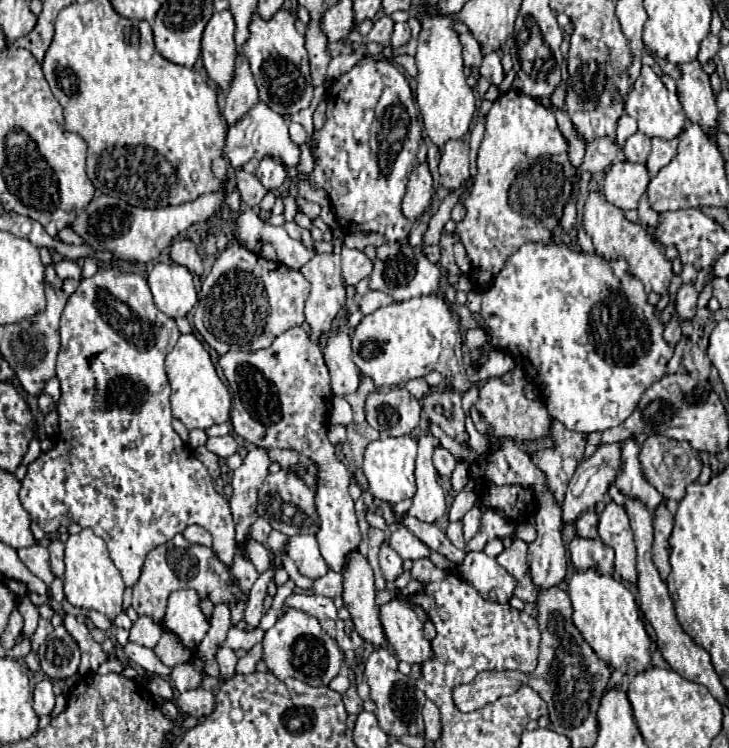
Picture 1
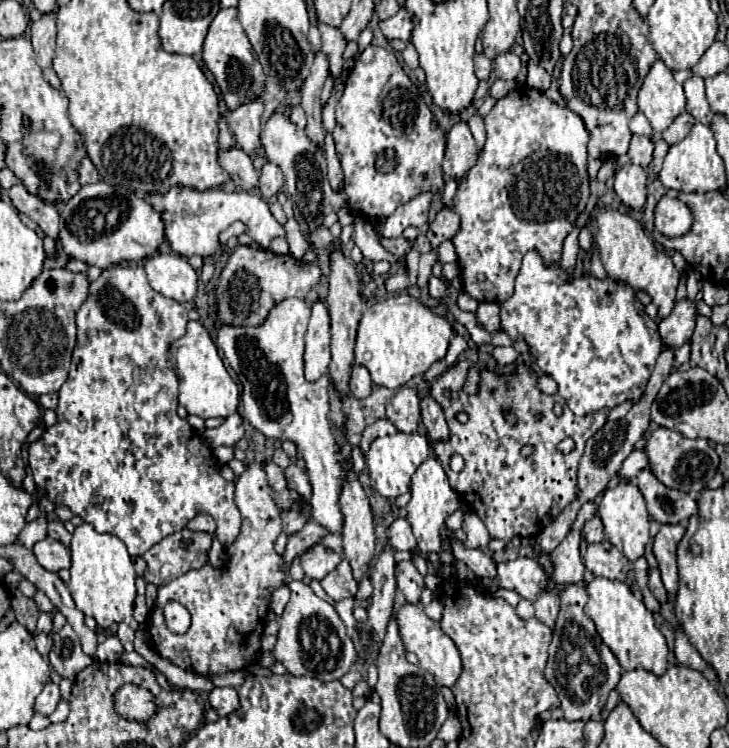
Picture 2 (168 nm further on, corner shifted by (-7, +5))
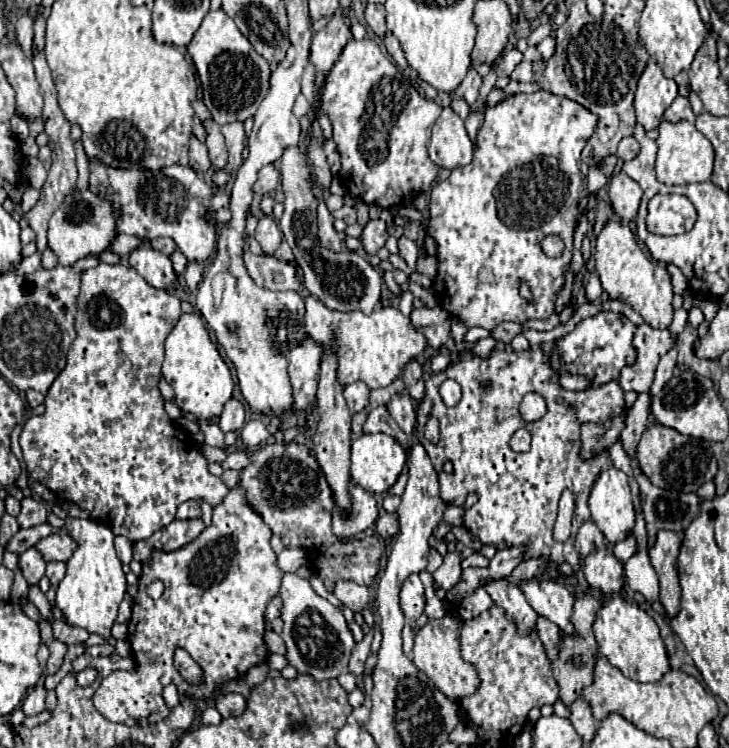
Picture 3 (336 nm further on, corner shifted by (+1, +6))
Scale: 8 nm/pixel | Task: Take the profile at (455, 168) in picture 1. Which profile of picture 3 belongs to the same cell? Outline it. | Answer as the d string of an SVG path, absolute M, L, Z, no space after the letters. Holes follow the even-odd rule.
M442 109L440 119L434 123L428 147L430 159L444 169L464 167L472 161L474 143L466 133L464 121L450 109Z

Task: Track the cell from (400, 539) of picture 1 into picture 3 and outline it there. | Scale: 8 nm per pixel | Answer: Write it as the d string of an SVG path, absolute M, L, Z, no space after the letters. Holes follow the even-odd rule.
M384 513L382 517L378 517L376 531L382 539L396 537L398 535L398 517L396 517L396 513Z

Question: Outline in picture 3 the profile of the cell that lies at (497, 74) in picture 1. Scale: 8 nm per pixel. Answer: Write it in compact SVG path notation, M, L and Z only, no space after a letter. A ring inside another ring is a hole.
M514 47L514 49L506 49L500 59L498 59L498 77L510 77L510 73L514 71L514 67L522 61L522 53Z

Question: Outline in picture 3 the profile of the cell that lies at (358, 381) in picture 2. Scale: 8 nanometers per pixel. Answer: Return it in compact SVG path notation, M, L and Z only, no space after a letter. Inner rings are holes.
M356 381L356 383L350 383L344 387L344 397L346 397L348 409L352 415L362 411L368 405L368 395L370 395L370 389L362 381Z

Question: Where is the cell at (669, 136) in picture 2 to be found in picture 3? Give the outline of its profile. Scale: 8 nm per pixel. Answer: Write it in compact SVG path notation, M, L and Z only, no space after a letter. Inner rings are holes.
M676 97L674 103L664 111L664 121L670 121L670 123L678 123L678 121L690 121L694 123L696 115L692 113L692 107L690 107L690 101L686 97Z

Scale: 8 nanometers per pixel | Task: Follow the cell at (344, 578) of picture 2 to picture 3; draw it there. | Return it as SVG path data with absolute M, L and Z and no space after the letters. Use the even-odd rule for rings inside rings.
M336 581L334 583L334 591L332 591L346 607L350 607L352 611L362 611L364 607L368 607L368 587L358 585L354 581Z

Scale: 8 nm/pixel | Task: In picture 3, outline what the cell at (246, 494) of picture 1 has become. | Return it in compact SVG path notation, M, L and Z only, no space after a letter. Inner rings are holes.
M236 485L234 489L228 491L228 495L224 497L224 501L222 501L218 507L214 507L212 525L206 527L196 541L192 541L192 543L188 543L186 547L182 547L182 549L178 549L178 551L172 551L172 553L154 551L152 561L150 561L148 565L142 565L142 577L140 577L140 585L138 585L138 595L134 597L132 619L130 619L130 623L128 623L128 641L130 641L132 651L134 651L136 669L130 671L130 673L128 673L128 671L114 671L112 675L108 675L108 677L100 683L100 687L98 687L96 693L94 693L94 707L96 707L108 721L124 723L124 725L128 725L128 727L132 727L132 725L142 725L142 727L146 727L146 725L158 723L158 721L162 721L162 719L168 715L168 707L164 705L164 699L162 699L162 689L164 689L168 683L174 683L174 685L178 687L178 691L180 691L182 697L188 695L188 697L194 697L194 699L206 699L206 697L210 697L210 695L214 693L214 685L216 685L216 683L224 683L224 681L230 681L230 679L240 679L240 677L246 675L246 671L248 671L250 667L254 667L254 665L266 661L268 649L266 649L266 645L264 645L264 609L266 609L268 601L278 595L278 589L280 589L280 583L282 583L282 575L284 575L284 573L280 571L280 567L276 565L276 553L274 553L272 547L270 547L270 537L272 537L270 527L262 521L262 517L258 517L258 513L254 513L254 509L250 509L250 505L246 505L246 493L242 493L242 485ZM154 579L160 579L160 581L164 583L164 595L162 595L158 601L154 601L154 599L150 599L150 597L146 595L146 587L148 587ZM174 649L186 649L186 653L190 653L190 657L198 661L198 665L202 667L202 683L192 685L192 683L188 683L188 681L178 673L178 669L174 669Z

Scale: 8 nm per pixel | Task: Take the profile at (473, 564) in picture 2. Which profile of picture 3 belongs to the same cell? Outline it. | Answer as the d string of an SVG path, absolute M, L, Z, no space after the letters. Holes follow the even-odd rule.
M494 579L494 581L486 581L484 589L492 597L492 601L498 607L502 607L506 615L516 623L518 633L526 635L534 629L538 613L526 603L522 591L516 585L508 583L506 579Z

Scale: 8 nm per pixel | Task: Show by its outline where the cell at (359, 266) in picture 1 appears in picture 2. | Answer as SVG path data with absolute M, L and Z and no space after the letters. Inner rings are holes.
M358 216L358 218L354 220L354 226L356 226L356 232L354 232L352 240L354 240L354 244L362 250L362 254L364 254L366 260L370 260L370 262L388 260L390 264L406 266L404 260L400 260L398 256L394 256L394 254L390 254L388 250L382 248L380 240L378 240L378 236L376 236L376 230L374 230L374 226L372 226L372 222L370 222L368 218Z

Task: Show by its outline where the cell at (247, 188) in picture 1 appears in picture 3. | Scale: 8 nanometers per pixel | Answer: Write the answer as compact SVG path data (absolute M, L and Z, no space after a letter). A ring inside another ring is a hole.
M204 121L208 137L206 137L206 147L208 147L208 157L214 165L214 169L224 169L226 161L228 161L228 153L226 153L226 145L224 145L224 137L220 133L220 127L214 121Z

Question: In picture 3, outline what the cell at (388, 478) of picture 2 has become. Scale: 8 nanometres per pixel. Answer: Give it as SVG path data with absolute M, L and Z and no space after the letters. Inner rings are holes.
M386 433L360 435L352 443L350 475L352 475L352 481L358 483L360 487L364 487L368 493L380 495L380 493L386 493L396 483L398 475L406 467L406 461L408 461L408 449L400 441L396 441L394 437L390 437Z

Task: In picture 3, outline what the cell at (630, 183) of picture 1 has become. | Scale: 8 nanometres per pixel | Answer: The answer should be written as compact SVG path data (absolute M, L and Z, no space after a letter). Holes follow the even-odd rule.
M616 173L612 175L610 183L608 183L608 191L610 191L610 201L612 201L612 209L614 213L622 219L622 221L632 221L638 213L638 205L640 205L640 197L642 197L642 189L636 181L632 181L626 173Z

